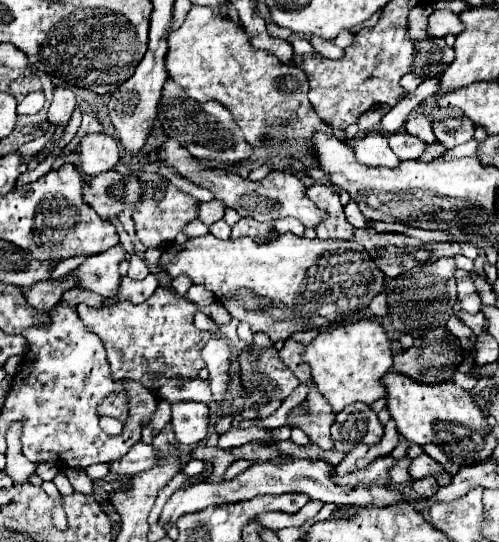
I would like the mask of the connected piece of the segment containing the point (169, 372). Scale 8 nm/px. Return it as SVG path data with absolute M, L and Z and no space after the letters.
M158 286L156 292L142 304L124 302L112 308L90 308L86 304L78 304L76 312L84 326L104 342L114 380L130 378L142 382L146 388L152 388L152 376L196 378L198 370L206 366L200 354L212 338L212 332L198 330L194 326L198 306L170 288Z

